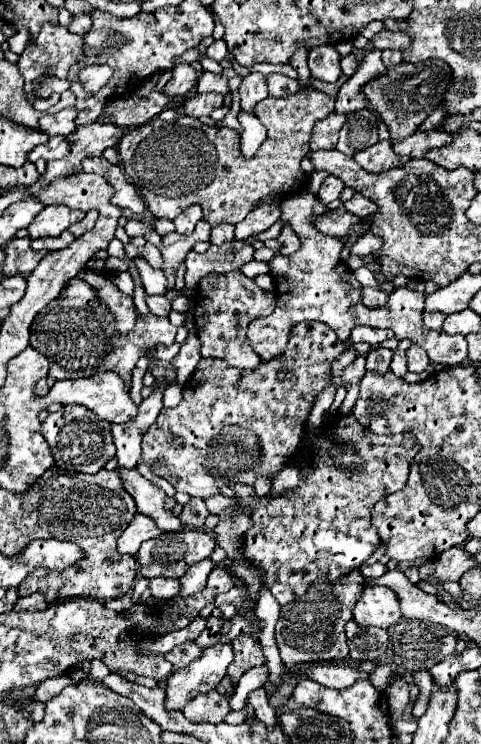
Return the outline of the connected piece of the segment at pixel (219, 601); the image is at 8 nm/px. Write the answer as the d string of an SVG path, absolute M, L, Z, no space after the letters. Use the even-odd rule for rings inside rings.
M231 588L229 592L225 592L225 594L219 594L217 598L215 598L215 608L229 620L229 618L233 618L239 610L241 610L241 606L245 604L245 598L243 598L243 592L241 592L241 588Z

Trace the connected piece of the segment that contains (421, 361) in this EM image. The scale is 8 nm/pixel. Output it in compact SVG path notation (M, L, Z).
M413 344L407 350L407 368L409 368L409 372L423 372L427 366L429 366L429 358L427 358L425 350L421 346Z

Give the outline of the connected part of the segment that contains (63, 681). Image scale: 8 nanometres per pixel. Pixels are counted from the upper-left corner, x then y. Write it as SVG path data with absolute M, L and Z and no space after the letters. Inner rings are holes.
M63 674L63 676L57 676L57 678L47 678L47 680L43 680L41 684L39 684L39 690L35 692L35 700L43 700L43 702L47 702L49 698L53 698L53 696L57 696L65 686L71 686L71 684L75 684L67 674Z

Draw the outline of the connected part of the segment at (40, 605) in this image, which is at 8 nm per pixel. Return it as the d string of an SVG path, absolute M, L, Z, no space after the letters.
M35 592L35 594L31 594L31 596L19 598L13 610L15 610L15 612L21 612L21 610L31 610L31 612L35 612L35 610L45 610L45 608L47 608L47 602L45 602L43 594Z

